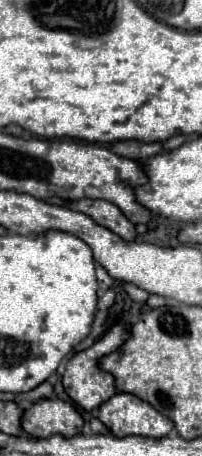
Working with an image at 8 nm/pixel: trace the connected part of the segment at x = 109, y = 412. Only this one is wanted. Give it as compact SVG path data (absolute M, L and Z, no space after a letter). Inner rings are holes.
M115 394L99 408L99 420L113 436L149 436L161 438L173 430L173 422L159 414L149 402L133 394Z

